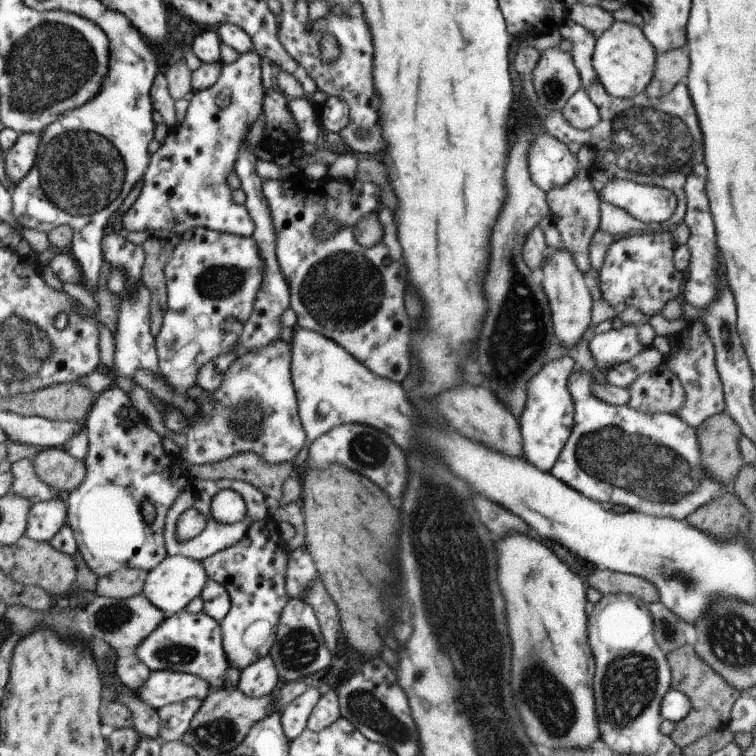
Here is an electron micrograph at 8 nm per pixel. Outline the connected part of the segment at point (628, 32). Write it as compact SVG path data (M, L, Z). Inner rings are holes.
M613 22L603 36L595 40L595 48L591 54L591 68L603 86L605 94L611 98L633 98L637 94L643 94L655 66L655 52L645 40L643 32L627 22Z

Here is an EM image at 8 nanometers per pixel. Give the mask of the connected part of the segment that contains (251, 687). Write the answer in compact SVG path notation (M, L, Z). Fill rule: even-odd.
M265 656L257 660L255 664L249 664L241 670L239 686L237 690L247 698L265 698L273 688L279 688L279 676L271 664L271 660Z

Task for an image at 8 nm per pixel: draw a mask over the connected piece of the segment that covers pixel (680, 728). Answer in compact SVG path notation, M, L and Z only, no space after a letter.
M685 644L675 648L673 652L667 652L667 666L671 672L671 690L677 690L687 696L691 702L691 712L675 724L675 730L669 734L669 740L679 748L691 746L691 742L699 740L705 742L707 736L715 736L719 732L725 732L731 718L731 708L735 700L741 696L735 688L731 688L719 674L715 674L705 662L701 662L693 650L693 646Z

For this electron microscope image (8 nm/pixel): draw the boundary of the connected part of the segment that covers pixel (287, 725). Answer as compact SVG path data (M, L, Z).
M309 688L307 692L303 692L299 698L295 698L293 702L289 702L283 708L283 714L281 714L281 730L283 730L283 736L289 742L293 738L297 738L305 730L307 716L311 714L311 710L313 710L313 706L317 704L319 698L321 698L319 696L319 690Z

